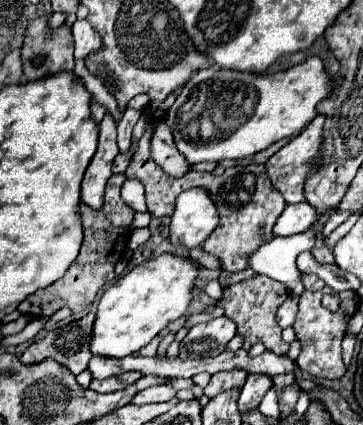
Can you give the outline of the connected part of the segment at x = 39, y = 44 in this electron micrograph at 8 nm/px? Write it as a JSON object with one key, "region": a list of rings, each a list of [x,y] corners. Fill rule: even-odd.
{"region":[[[35,16],[27,22],[27,34],[21,46],[21,62],[25,80],[39,80],[49,74],[57,74],[61,70],[73,70],[73,36],[69,26],[61,26],[59,30],[49,28],[49,16]]]}

